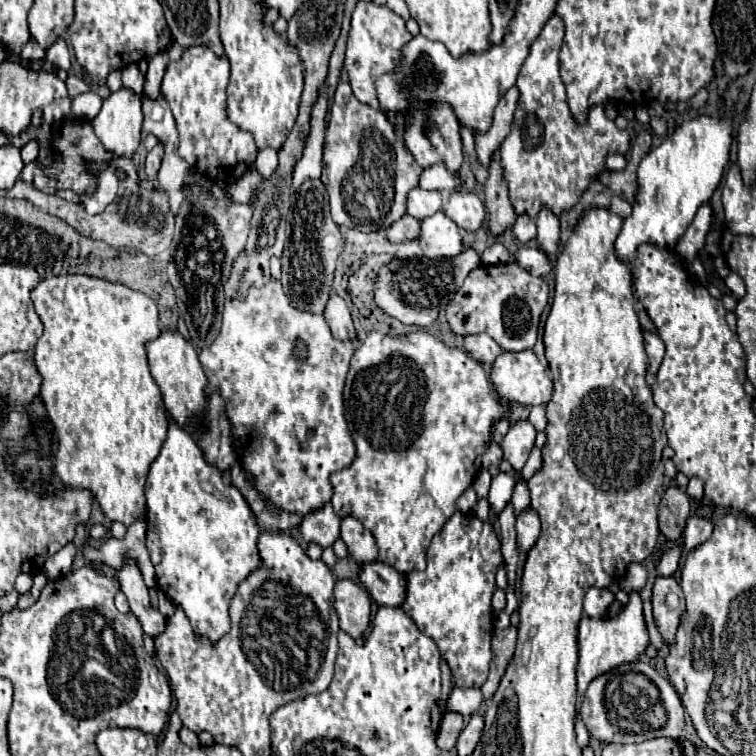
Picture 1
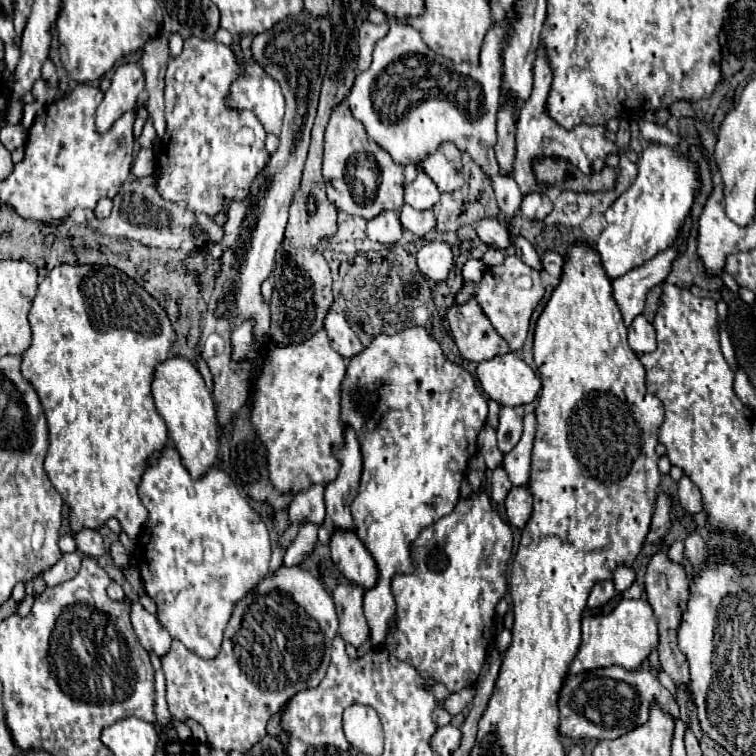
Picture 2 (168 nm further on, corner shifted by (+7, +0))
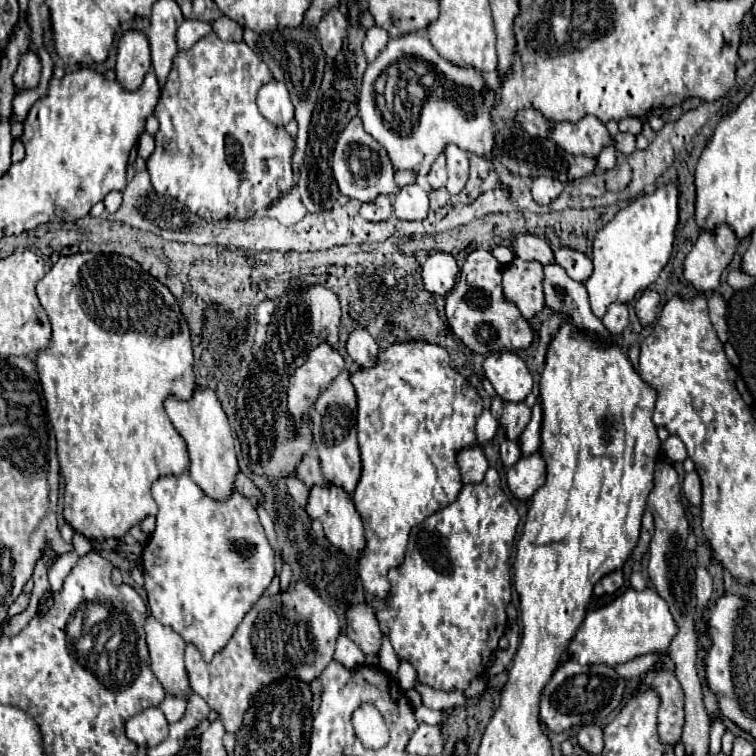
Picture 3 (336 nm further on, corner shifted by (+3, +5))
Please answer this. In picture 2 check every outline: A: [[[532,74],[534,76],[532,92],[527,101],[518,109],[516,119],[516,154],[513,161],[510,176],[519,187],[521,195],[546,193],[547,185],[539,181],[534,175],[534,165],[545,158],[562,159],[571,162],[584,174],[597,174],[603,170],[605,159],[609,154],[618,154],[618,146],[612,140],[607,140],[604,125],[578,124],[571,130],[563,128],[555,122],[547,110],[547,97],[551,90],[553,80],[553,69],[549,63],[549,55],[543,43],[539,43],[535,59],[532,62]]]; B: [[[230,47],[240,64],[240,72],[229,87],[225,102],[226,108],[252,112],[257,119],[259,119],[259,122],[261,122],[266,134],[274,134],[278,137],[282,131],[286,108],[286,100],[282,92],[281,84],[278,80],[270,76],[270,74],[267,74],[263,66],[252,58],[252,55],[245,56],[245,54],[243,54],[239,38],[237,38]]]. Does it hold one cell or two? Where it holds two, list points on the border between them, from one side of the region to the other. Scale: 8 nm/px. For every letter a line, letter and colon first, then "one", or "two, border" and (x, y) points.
A: one
B: one

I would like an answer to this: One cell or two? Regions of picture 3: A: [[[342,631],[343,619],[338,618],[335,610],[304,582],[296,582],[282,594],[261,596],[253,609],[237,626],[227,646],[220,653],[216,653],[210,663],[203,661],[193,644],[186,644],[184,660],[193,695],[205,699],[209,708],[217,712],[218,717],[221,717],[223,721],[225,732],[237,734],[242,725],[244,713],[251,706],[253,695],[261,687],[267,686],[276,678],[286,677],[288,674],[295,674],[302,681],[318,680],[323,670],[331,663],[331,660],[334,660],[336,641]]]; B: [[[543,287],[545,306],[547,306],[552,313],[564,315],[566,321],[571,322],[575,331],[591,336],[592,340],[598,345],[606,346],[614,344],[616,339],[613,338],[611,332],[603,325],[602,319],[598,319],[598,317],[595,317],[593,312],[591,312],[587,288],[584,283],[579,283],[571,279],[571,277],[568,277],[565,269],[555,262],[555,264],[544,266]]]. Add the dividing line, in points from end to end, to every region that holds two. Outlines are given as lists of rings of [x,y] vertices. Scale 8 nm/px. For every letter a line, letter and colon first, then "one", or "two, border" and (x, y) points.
A: one
B: one

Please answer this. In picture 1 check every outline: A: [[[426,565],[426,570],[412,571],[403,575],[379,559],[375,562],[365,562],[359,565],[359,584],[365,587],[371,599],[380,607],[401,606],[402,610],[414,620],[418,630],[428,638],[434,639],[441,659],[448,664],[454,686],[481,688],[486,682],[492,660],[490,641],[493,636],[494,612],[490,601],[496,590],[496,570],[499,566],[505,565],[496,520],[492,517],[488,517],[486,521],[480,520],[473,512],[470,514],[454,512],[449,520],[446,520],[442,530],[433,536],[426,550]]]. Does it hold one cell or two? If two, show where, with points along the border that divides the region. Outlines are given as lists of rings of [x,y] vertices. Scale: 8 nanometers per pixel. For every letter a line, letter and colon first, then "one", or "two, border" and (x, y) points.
A: two, border (405, 575), (405, 595), (401, 605)

